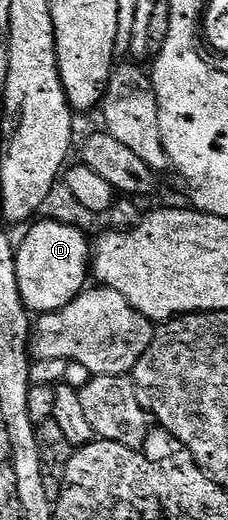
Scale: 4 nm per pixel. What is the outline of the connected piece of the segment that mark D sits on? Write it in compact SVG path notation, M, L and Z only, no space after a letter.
M39 221L18 242L17 287L21 287L21 299L32 314L57 312L74 300L88 284L89 266L93 261L93 245L75 225L63 221Z

